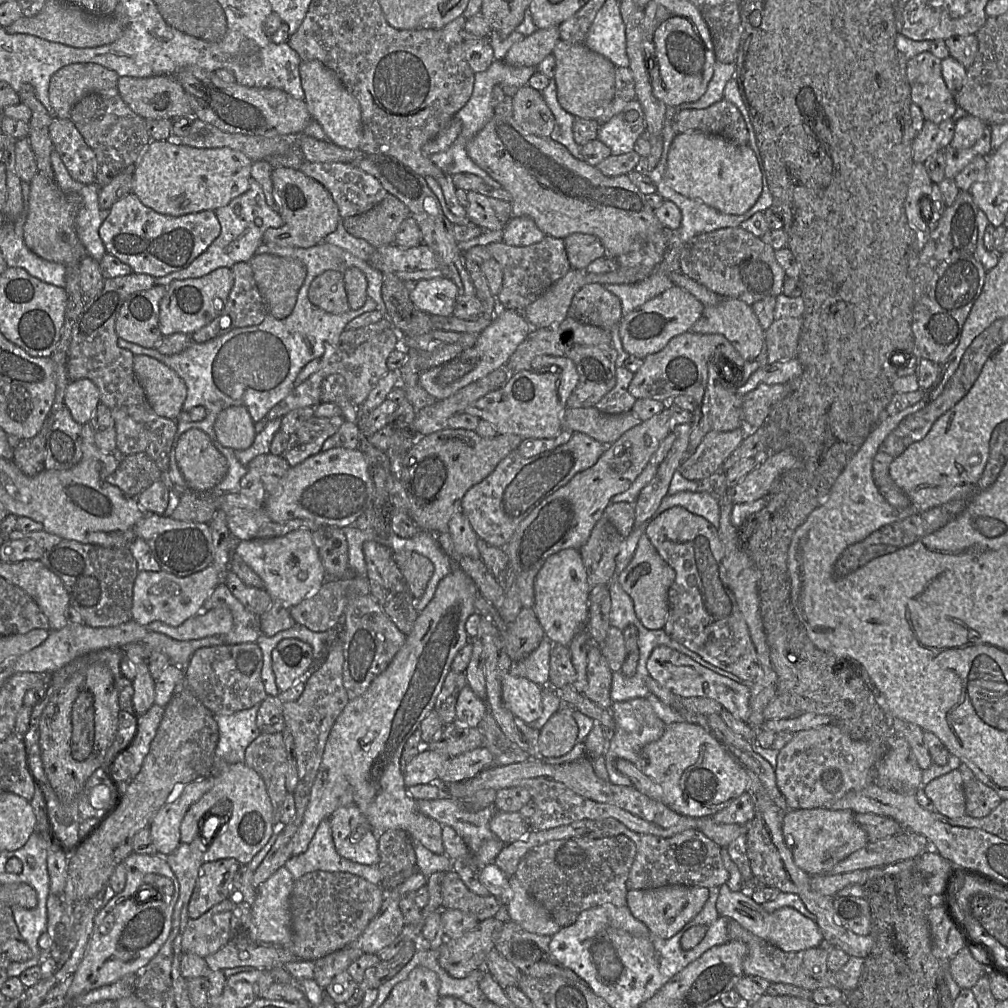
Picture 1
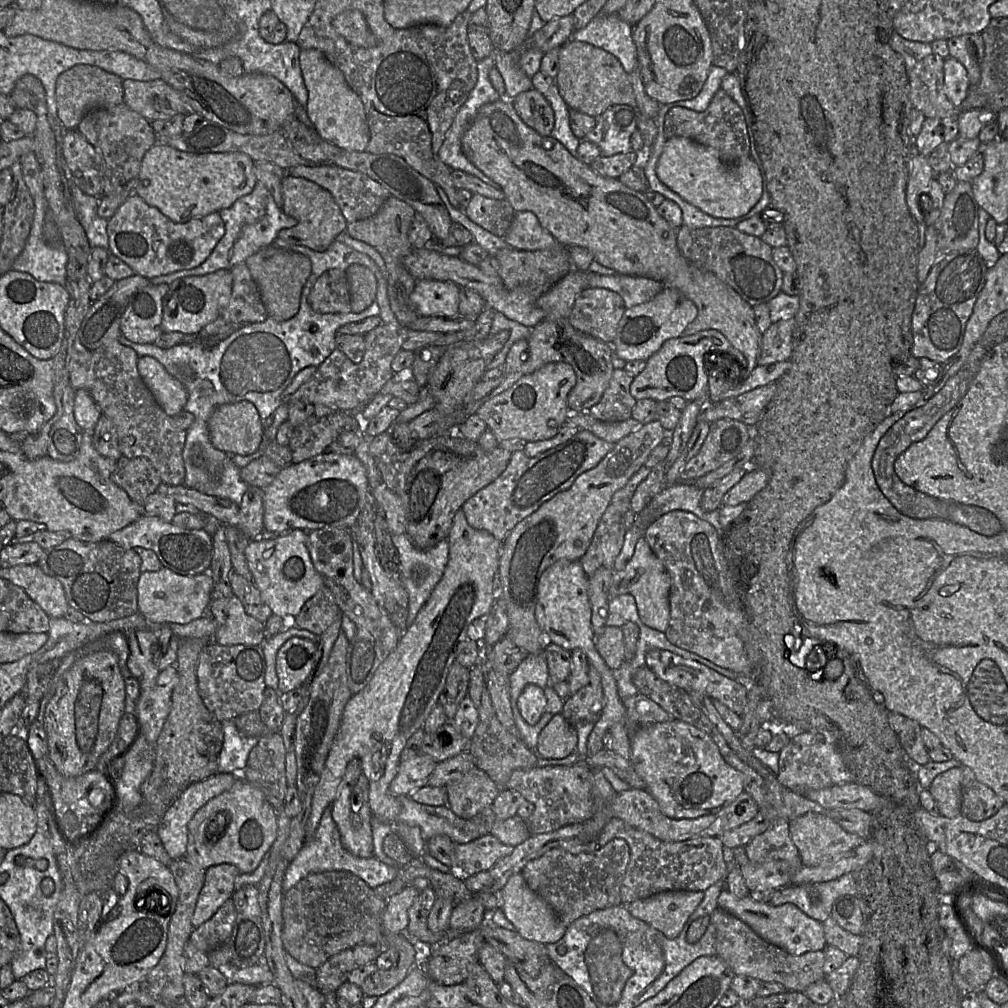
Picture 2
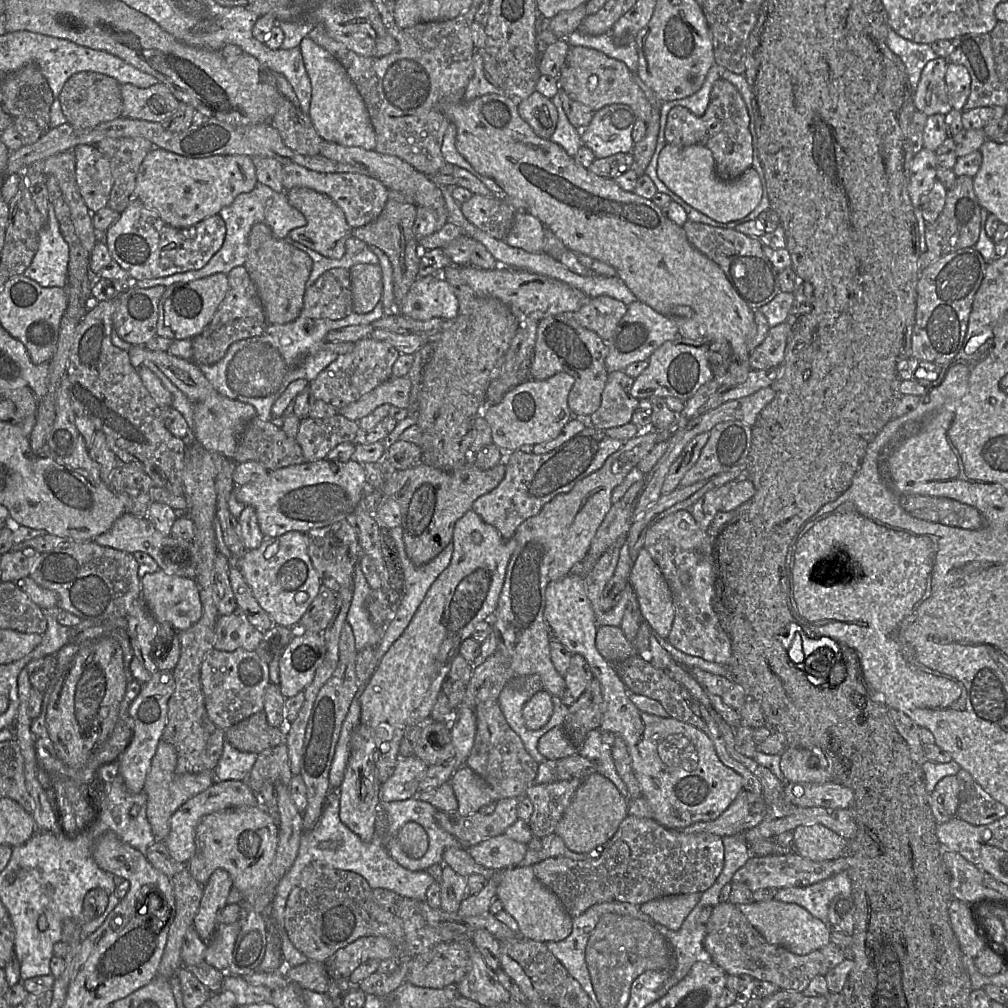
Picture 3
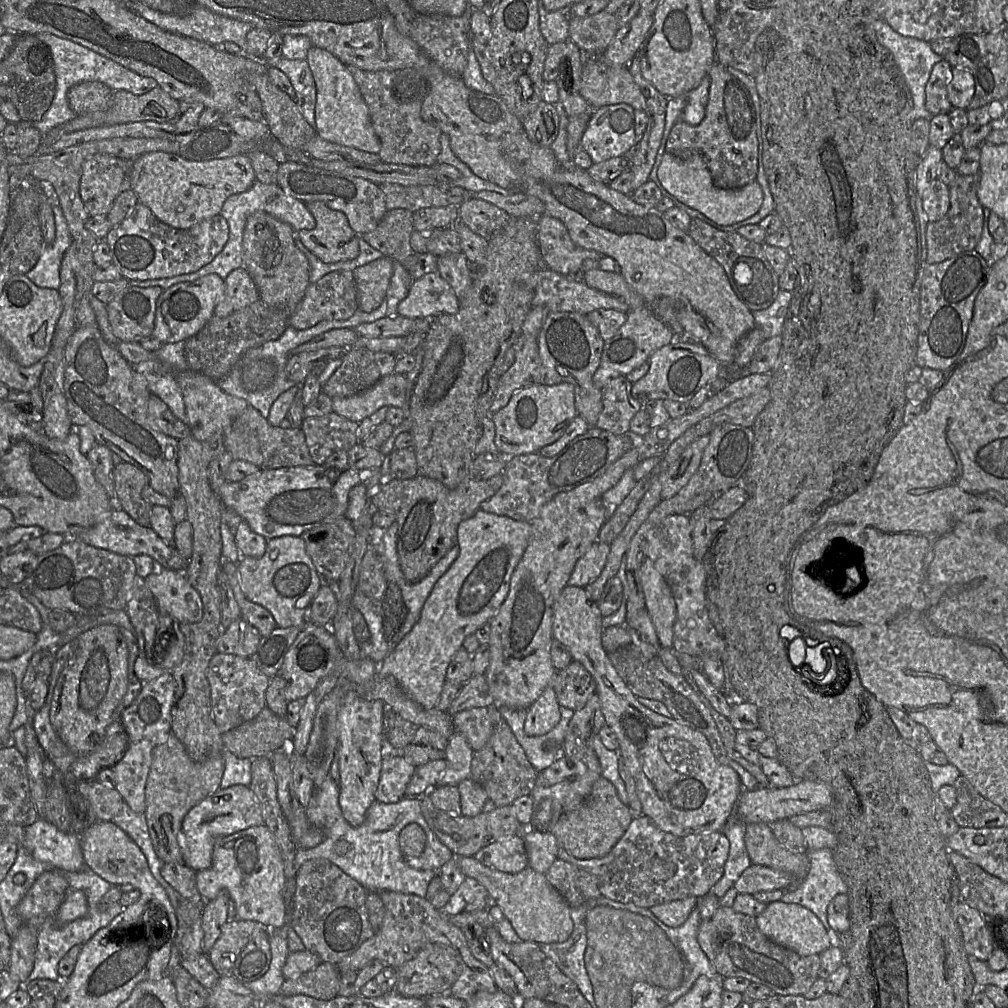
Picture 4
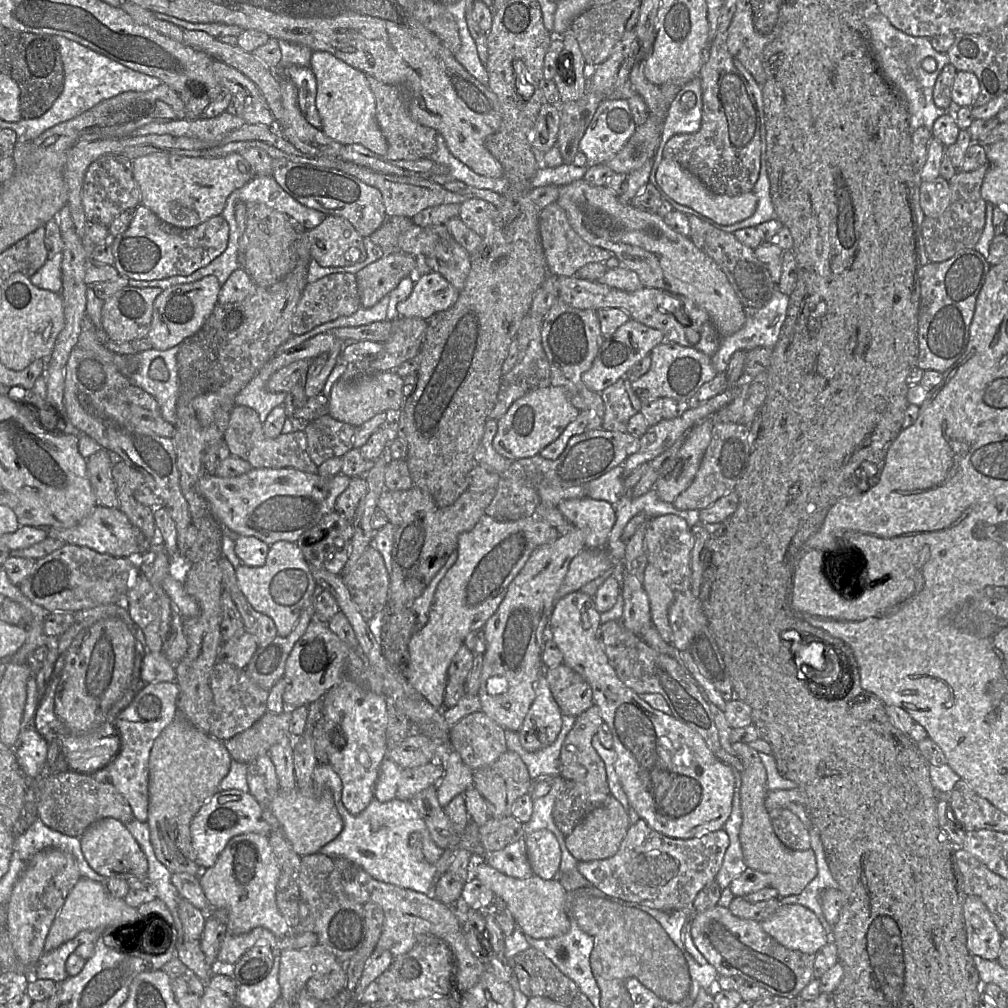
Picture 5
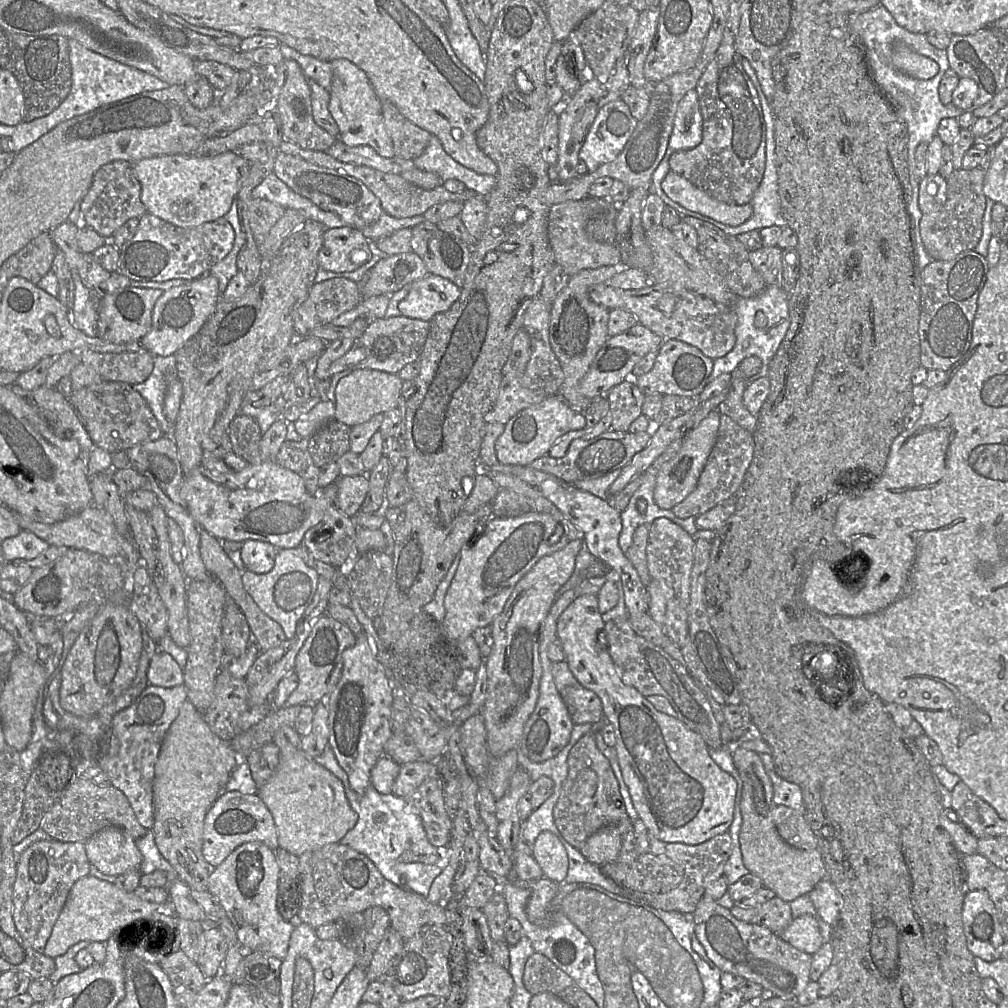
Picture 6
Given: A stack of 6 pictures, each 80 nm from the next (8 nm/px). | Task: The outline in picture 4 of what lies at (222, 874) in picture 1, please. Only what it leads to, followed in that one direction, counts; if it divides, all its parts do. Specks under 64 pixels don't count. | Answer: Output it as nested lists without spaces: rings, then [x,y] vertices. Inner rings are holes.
[[[222,891],[210,901],[205,901],[201,913],[203,952],[207,954],[221,935],[222,927],[228,921],[227,903],[229,895]]]

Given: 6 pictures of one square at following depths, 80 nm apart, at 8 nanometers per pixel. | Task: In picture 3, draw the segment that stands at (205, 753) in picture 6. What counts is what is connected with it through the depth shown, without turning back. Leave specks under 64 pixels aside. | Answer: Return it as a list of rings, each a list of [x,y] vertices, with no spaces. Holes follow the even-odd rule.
[[[160,740],[152,758],[143,789],[147,797],[146,815],[155,841],[163,842],[167,838],[170,832],[171,816],[181,805],[218,781],[213,771],[177,774],[175,772],[176,764],[177,753],[173,745]]]

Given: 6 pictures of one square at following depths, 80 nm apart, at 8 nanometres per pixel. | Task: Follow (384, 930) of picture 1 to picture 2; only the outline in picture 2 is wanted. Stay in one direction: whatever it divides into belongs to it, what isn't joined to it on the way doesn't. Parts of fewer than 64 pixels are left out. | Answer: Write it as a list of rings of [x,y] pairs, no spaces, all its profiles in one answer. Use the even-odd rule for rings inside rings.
[[[409,884],[388,900],[382,917],[387,932],[408,932],[408,910],[419,893],[420,891],[413,884]]]

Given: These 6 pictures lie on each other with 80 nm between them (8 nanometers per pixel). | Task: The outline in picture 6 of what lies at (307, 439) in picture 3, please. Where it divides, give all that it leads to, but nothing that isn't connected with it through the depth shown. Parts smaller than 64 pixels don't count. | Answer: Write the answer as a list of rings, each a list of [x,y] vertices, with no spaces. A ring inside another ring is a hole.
[[[332,420],[308,439],[308,451],[314,464],[321,468],[336,462],[350,451],[351,427]]]

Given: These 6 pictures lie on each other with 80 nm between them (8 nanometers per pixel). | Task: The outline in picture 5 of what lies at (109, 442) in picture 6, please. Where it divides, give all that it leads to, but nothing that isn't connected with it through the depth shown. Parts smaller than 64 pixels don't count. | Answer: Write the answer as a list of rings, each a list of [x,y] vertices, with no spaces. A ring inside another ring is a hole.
[[[130,385],[122,395],[129,401],[131,421],[138,430],[173,439],[175,426],[162,417],[157,401],[149,393]]]

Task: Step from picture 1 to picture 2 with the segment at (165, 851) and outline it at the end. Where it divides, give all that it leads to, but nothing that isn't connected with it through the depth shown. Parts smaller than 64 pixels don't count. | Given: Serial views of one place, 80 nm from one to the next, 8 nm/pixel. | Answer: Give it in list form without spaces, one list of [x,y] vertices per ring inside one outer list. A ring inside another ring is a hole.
[[[216,773],[213,776],[184,787],[175,800],[170,804],[155,828],[159,839],[172,859],[180,859],[186,856],[188,828],[187,825],[193,815],[210,799],[229,790],[237,776],[232,773]]]

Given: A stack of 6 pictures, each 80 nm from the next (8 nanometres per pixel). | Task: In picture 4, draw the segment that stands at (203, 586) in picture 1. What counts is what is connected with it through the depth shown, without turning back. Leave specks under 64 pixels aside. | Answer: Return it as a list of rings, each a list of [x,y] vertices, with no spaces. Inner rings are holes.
[[[159,569],[144,580],[155,598],[160,614],[167,614],[180,624],[201,620],[203,605],[200,595],[183,572]]]

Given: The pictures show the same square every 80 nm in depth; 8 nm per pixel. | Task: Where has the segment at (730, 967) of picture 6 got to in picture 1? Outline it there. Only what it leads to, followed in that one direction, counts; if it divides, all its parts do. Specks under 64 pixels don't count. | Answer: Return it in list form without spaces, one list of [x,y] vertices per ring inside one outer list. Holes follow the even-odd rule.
[[[729,919],[727,924],[728,941],[740,941],[747,947],[747,955],[743,962],[745,976],[757,976],[770,983],[784,983],[814,991],[818,988],[837,987],[835,972],[827,967],[829,947],[809,948],[798,952],[785,952],[743,928],[735,920]]]

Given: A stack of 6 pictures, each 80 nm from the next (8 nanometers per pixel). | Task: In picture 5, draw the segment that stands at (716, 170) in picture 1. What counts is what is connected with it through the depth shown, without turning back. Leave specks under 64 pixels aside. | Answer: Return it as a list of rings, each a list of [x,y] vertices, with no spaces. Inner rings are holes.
[[[664,158],[656,172],[656,180],[663,191],[677,203],[692,208],[720,225],[733,225],[751,217],[757,207],[757,198],[753,192],[738,196],[719,195],[710,191],[695,175],[679,163]]]

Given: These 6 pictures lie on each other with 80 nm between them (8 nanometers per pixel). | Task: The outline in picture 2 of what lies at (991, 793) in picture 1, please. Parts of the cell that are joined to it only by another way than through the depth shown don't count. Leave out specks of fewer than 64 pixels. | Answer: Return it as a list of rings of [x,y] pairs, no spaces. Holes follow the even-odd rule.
[[[961,765],[960,770],[962,773],[961,815],[972,821],[983,821],[995,815],[1005,802],[991,788],[981,783],[968,766]]]

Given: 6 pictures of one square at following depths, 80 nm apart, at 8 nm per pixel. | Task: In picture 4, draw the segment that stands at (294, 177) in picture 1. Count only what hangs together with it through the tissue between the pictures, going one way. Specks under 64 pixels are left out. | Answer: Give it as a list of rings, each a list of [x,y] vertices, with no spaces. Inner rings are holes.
[[[320,201],[306,203],[306,207],[313,215],[316,226],[311,230],[296,232],[296,237],[305,248],[327,264],[358,257],[360,236],[350,227],[344,213]]]

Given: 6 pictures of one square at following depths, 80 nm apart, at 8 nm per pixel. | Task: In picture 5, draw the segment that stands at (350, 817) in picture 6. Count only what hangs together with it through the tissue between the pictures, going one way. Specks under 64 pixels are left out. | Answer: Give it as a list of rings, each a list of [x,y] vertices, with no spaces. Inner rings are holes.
[[[299,790],[281,791],[273,799],[272,811],[284,829],[293,850],[302,858],[319,853],[319,850],[334,840],[343,830],[343,820],[330,792],[302,794]]]

